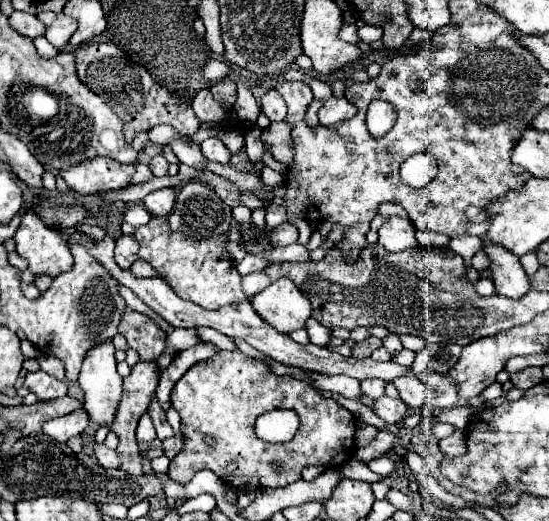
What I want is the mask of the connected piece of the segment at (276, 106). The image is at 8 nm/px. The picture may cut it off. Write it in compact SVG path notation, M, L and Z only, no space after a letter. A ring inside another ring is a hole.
M269 89L261 97L261 111L269 121L283 121L287 115L287 105L283 97L277 93L277 89Z

